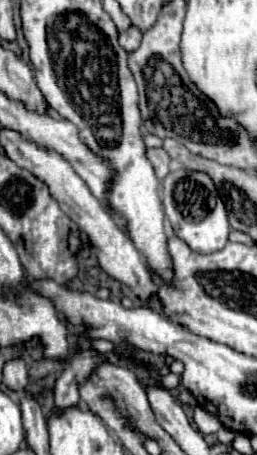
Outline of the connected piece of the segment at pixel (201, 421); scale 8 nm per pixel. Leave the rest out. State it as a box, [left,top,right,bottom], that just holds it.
[194,406,222,434]

